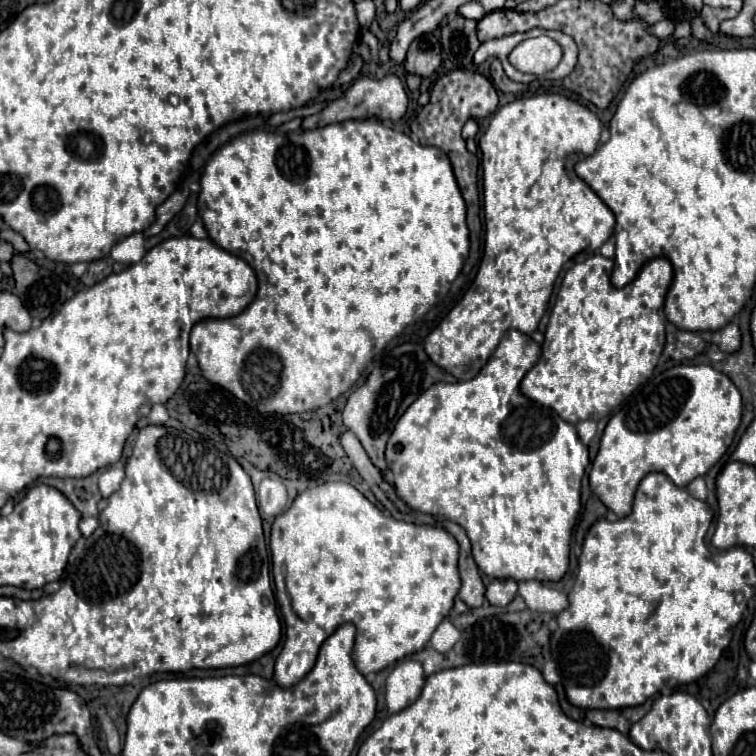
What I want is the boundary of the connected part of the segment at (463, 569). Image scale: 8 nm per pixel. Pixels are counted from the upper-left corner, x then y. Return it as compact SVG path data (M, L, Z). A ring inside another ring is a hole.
M438 520L438 526L446 528L456 542L460 544L460 578L462 578L462 586L458 596L468 604L468 608L478 608L484 602L484 582L480 578L478 566L470 554L470 540L464 532L464 528L460 528L458 524L450 522L450 520Z

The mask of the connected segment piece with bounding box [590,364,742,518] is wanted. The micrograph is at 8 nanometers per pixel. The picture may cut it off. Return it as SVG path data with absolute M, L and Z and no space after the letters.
M678 364L648 380L610 418L602 432L600 450L590 470L590 490L618 516L628 516L640 480L650 472L664 472L676 486L684 488L694 478L704 476L730 448L740 426L742 398L732 380L706 364Z

